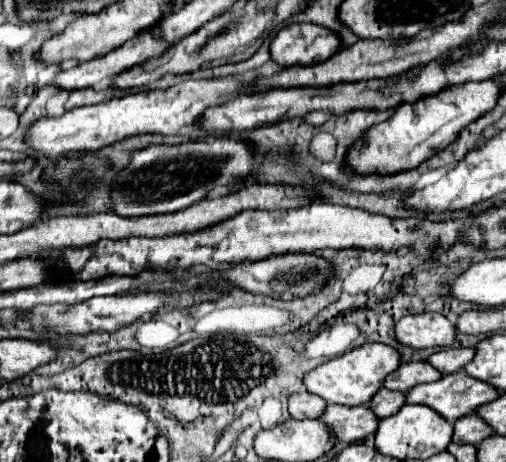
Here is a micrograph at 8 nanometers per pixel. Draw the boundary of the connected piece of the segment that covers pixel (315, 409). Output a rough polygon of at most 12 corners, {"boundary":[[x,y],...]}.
{"boundary":[[310,392],[288,396],[296,420],[318,418],[326,402]]}

